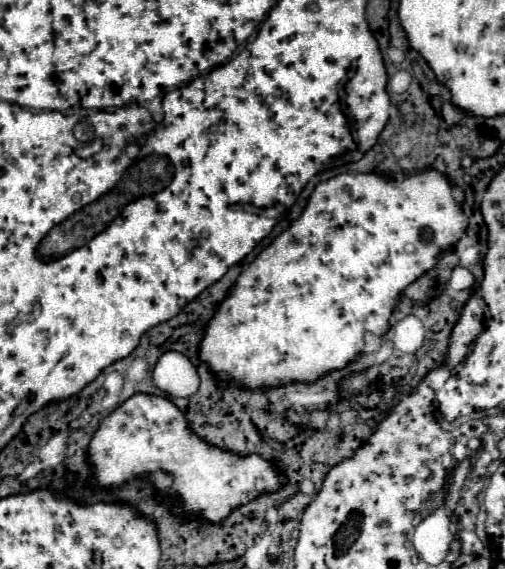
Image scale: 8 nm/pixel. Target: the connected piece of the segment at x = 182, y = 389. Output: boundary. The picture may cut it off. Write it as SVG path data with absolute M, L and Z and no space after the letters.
M181 352L161 354L153 370L153 382L161 392L169 396L181 396L181 398L195 394L199 388L197 368Z

